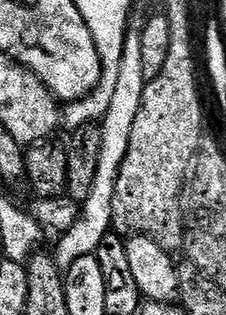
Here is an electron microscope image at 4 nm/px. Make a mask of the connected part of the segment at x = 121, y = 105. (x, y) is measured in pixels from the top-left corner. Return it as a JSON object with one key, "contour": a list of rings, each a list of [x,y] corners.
{"contour":[[[132,24],[128,27],[126,45],[123,46],[122,65],[118,72],[113,101],[110,102],[110,107],[100,122],[102,146],[99,148],[98,172],[95,174],[94,187],[90,192],[90,197],[81,205],[72,228],[59,237],[57,241],[59,244],[56,252],[54,251],[56,266],[62,272],[66,272],[78,259],[93,255],[103,238],[111,233],[114,187],[117,186],[117,176],[125,160],[126,150],[129,149],[131,131],[138,116],[146,84],[147,80],[142,67],[141,27]]]}

